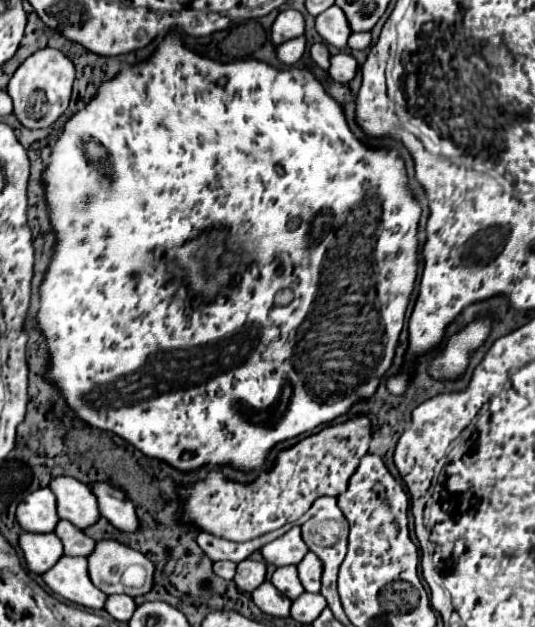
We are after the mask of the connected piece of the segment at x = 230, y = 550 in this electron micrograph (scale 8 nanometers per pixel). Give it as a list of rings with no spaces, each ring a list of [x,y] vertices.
[[[199,532],[197,542],[201,550],[213,560],[231,560],[231,562],[241,562],[245,560],[245,542],[231,542],[227,538],[213,536],[209,532]]]

